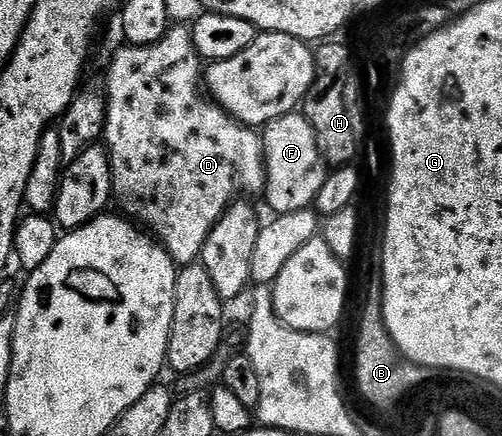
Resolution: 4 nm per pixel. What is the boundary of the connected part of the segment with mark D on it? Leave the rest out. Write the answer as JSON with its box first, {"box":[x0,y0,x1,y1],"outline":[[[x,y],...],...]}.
{"box":[103,26,265,265],"outline":[[[170,26],[169,32],[155,45],[146,47],[131,47],[121,45],[121,48],[113,55],[109,63],[109,83],[107,82],[107,121],[105,122],[105,134],[103,146],[109,153],[109,164],[111,165],[111,177],[113,178],[112,202],[118,203],[130,220],[136,221],[142,228],[148,229],[155,236],[156,242],[165,248],[166,253],[172,257],[174,263],[184,265],[186,263],[198,262],[201,258],[201,250],[211,233],[211,229],[223,217],[223,213],[235,202],[238,197],[246,191],[249,195],[260,196],[265,189],[265,149],[263,139],[254,128],[247,127],[232,119],[221,106],[207,97],[203,90],[203,60],[198,55],[193,44],[193,32],[188,26]]]}

